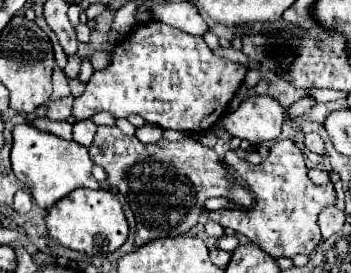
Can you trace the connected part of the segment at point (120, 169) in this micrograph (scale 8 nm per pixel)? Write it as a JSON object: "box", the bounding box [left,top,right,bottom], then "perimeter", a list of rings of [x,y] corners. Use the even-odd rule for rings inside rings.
{"box":[88,126,253,246],"perimeter":[[[98,126],[88,152],[92,162],[106,170],[108,184],[124,194],[134,212],[138,224],[136,246],[188,232],[198,224],[204,212],[204,200],[208,198],[222,196],[245,209],[253,202],[252,194],[240,183],[230,183],[228,170],[222,166],[218,154],[194,138],[184,138],[180,142],[162,138],[154,144],[142,144],[136,136],[122,134],[118,126]]]}

